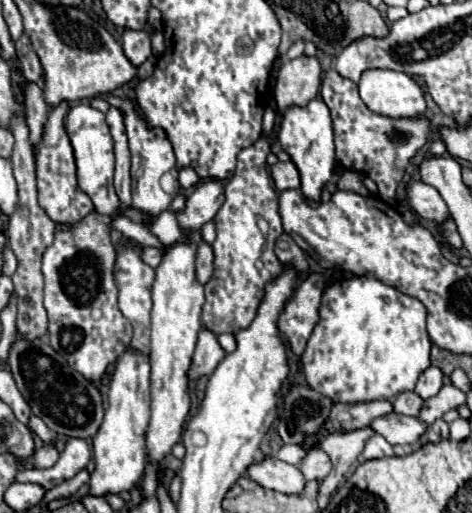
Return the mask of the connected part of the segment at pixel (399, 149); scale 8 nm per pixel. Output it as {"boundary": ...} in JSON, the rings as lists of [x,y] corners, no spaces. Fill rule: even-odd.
{"boundary":[[[329,69],[321,81],[321,99],[331,111],[337,163],[343,169],[359,171],[373,179],[379,187],[379,197],[395,205],[397,187],[411,163],[411,157],[425,145],[429,131],[433,129],[427,119],[391,119],[371,113],[357,93],[357,85],[351,79],[341,77],[335,69]]]}

